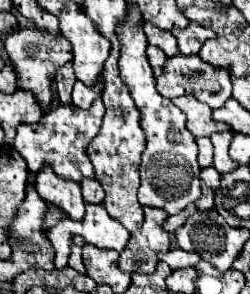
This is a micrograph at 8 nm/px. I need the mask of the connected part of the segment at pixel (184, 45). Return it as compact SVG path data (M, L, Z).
M187 25L185 29L177 29L171 33L175 35L179 53L183 53L183 55L195 55L195 53L199 53L201 45L207 39L215 39L215 33L211 29L201 27L201 25Z

